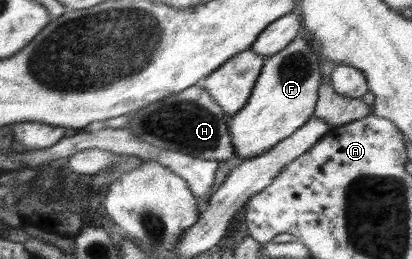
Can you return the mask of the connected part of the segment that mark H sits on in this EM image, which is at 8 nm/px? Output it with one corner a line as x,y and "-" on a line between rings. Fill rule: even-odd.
192,85
180,93
164,97
158,103
146,105
138,113
130,113
128,129
142,141
162,149
175,150
205,160
226,161
233,156
229,127
224,121
226,117
227,115
222,112
206,89
-
158,105
162,105
160,113
156,111

